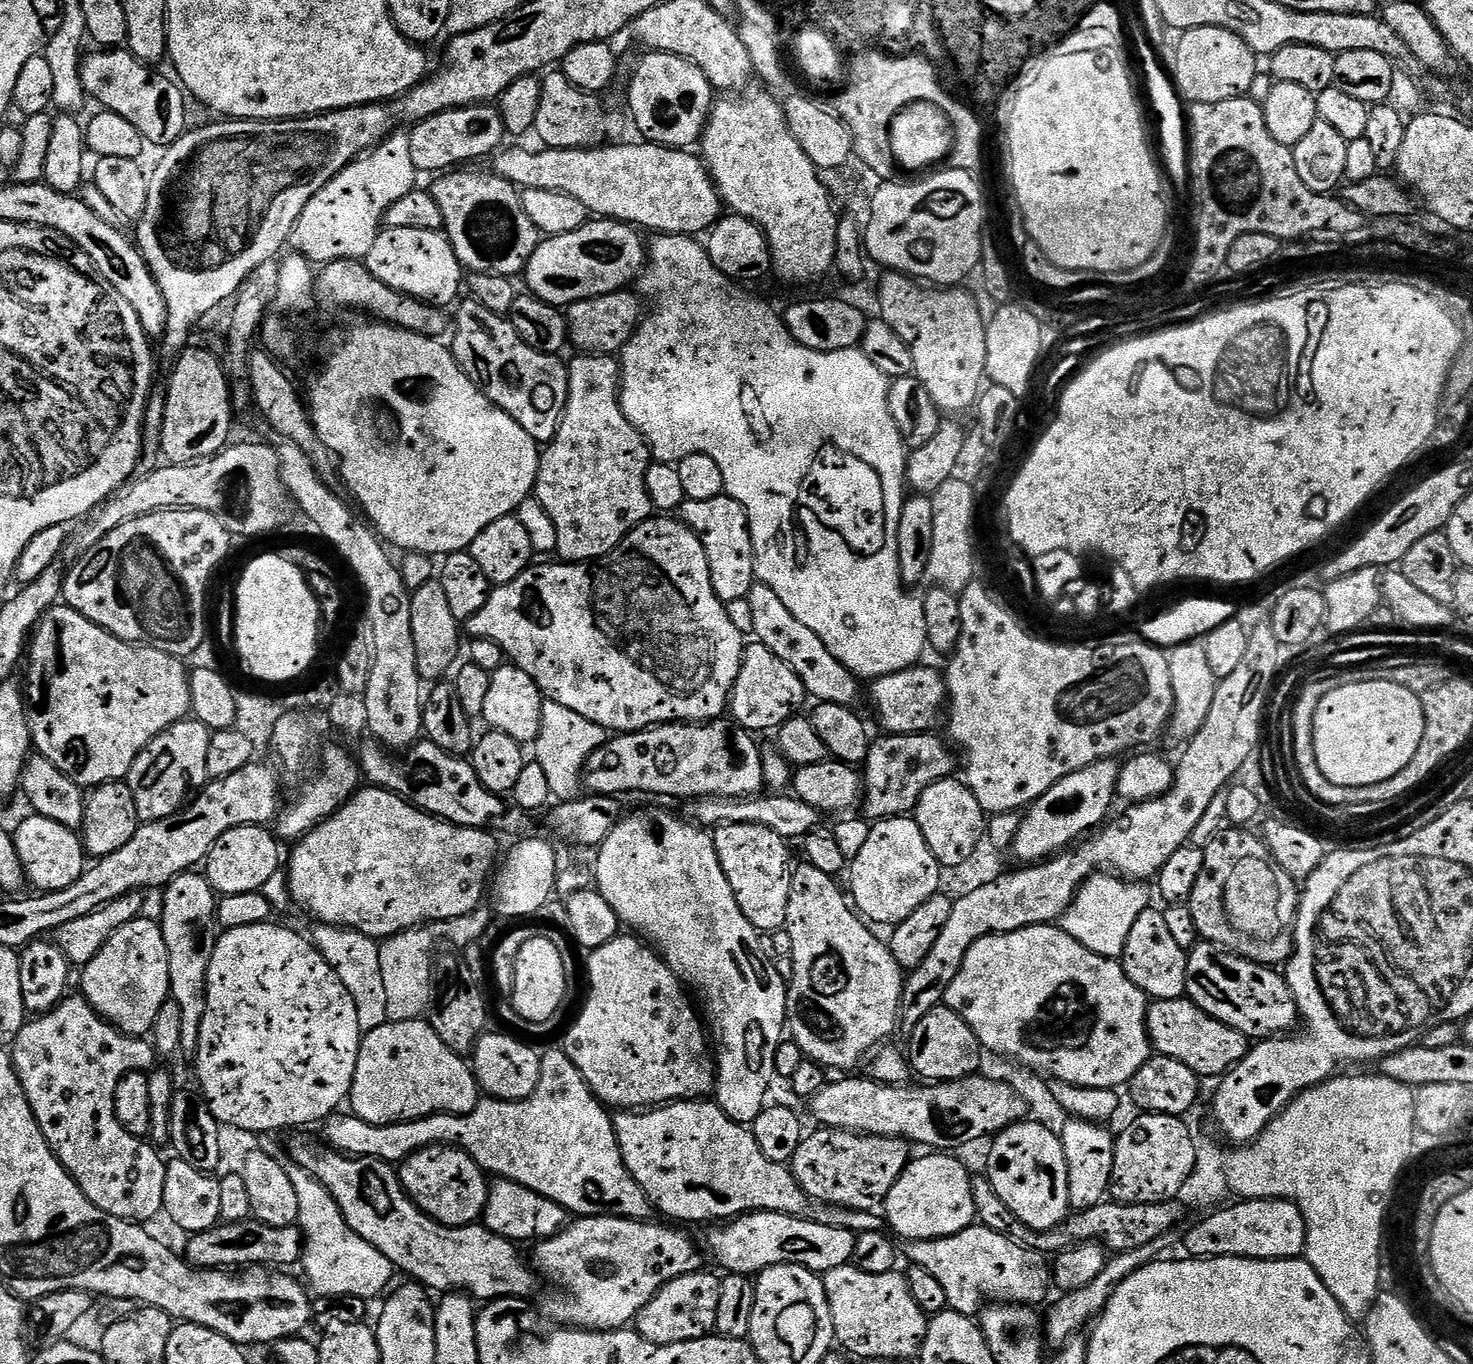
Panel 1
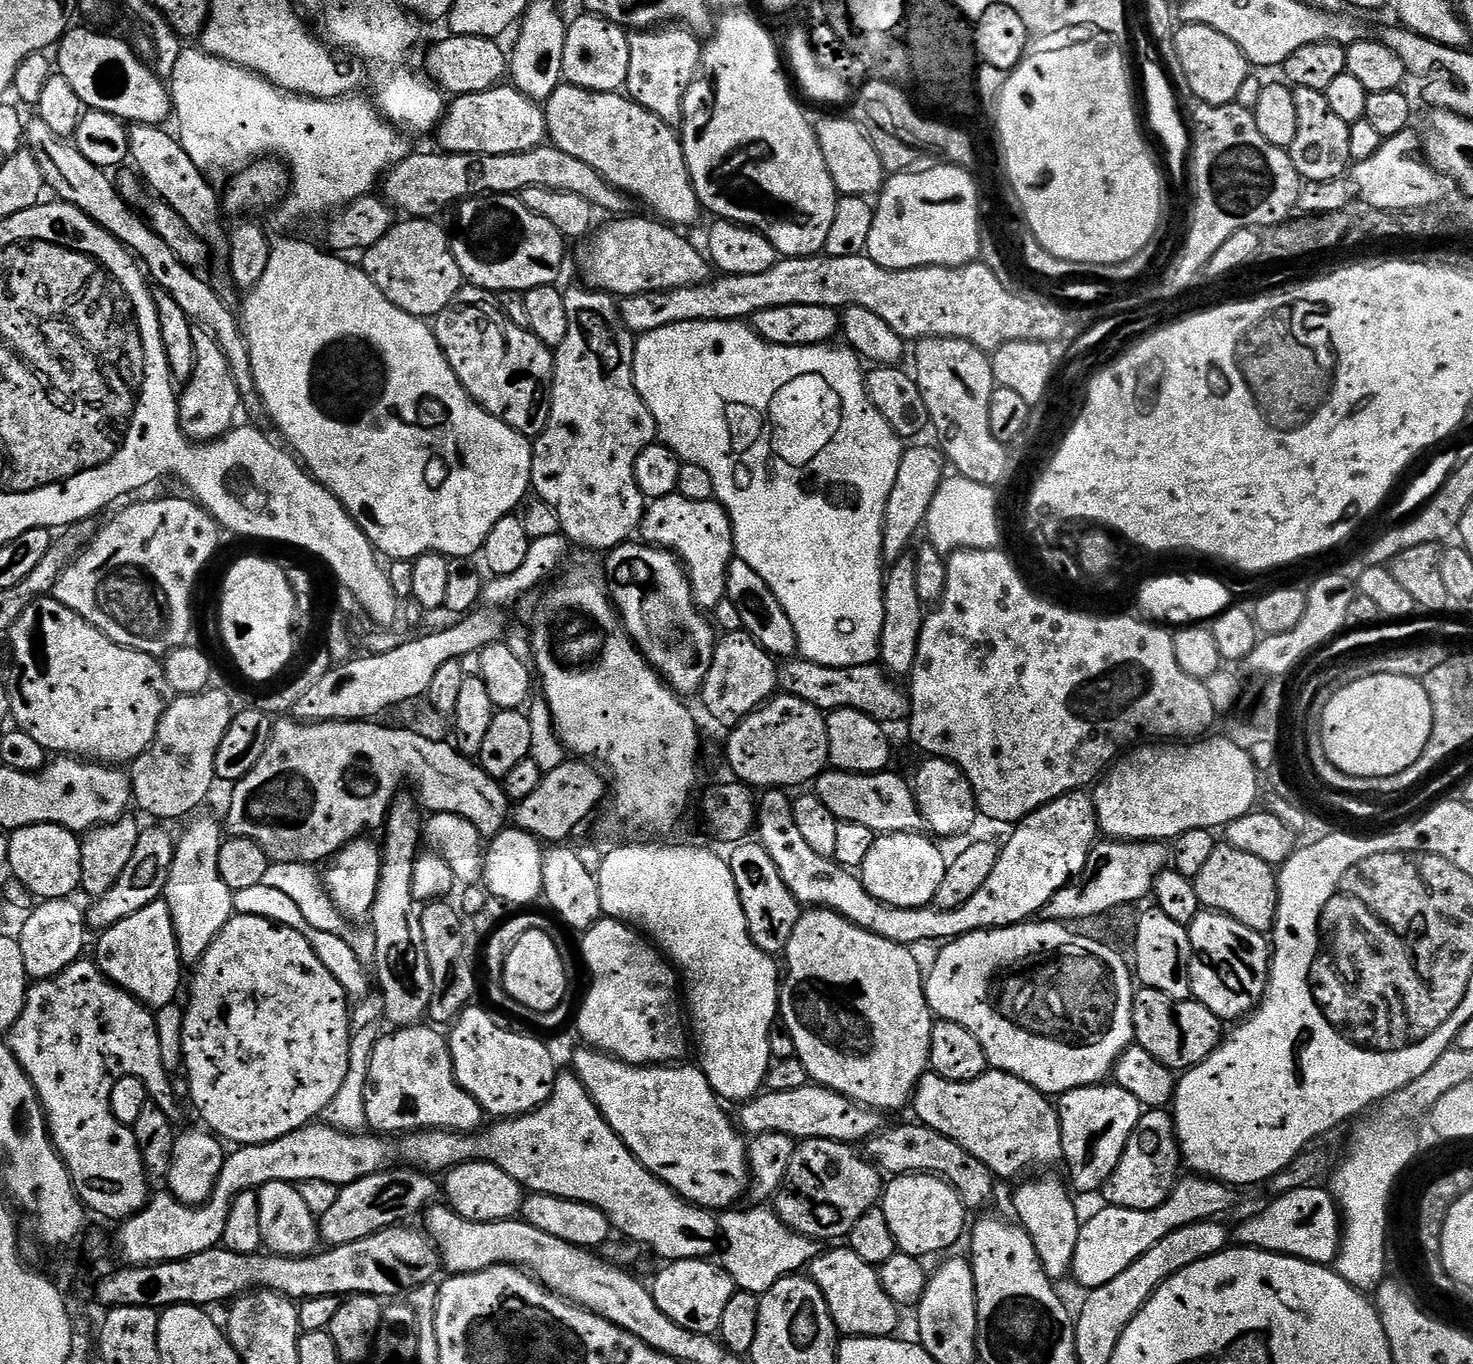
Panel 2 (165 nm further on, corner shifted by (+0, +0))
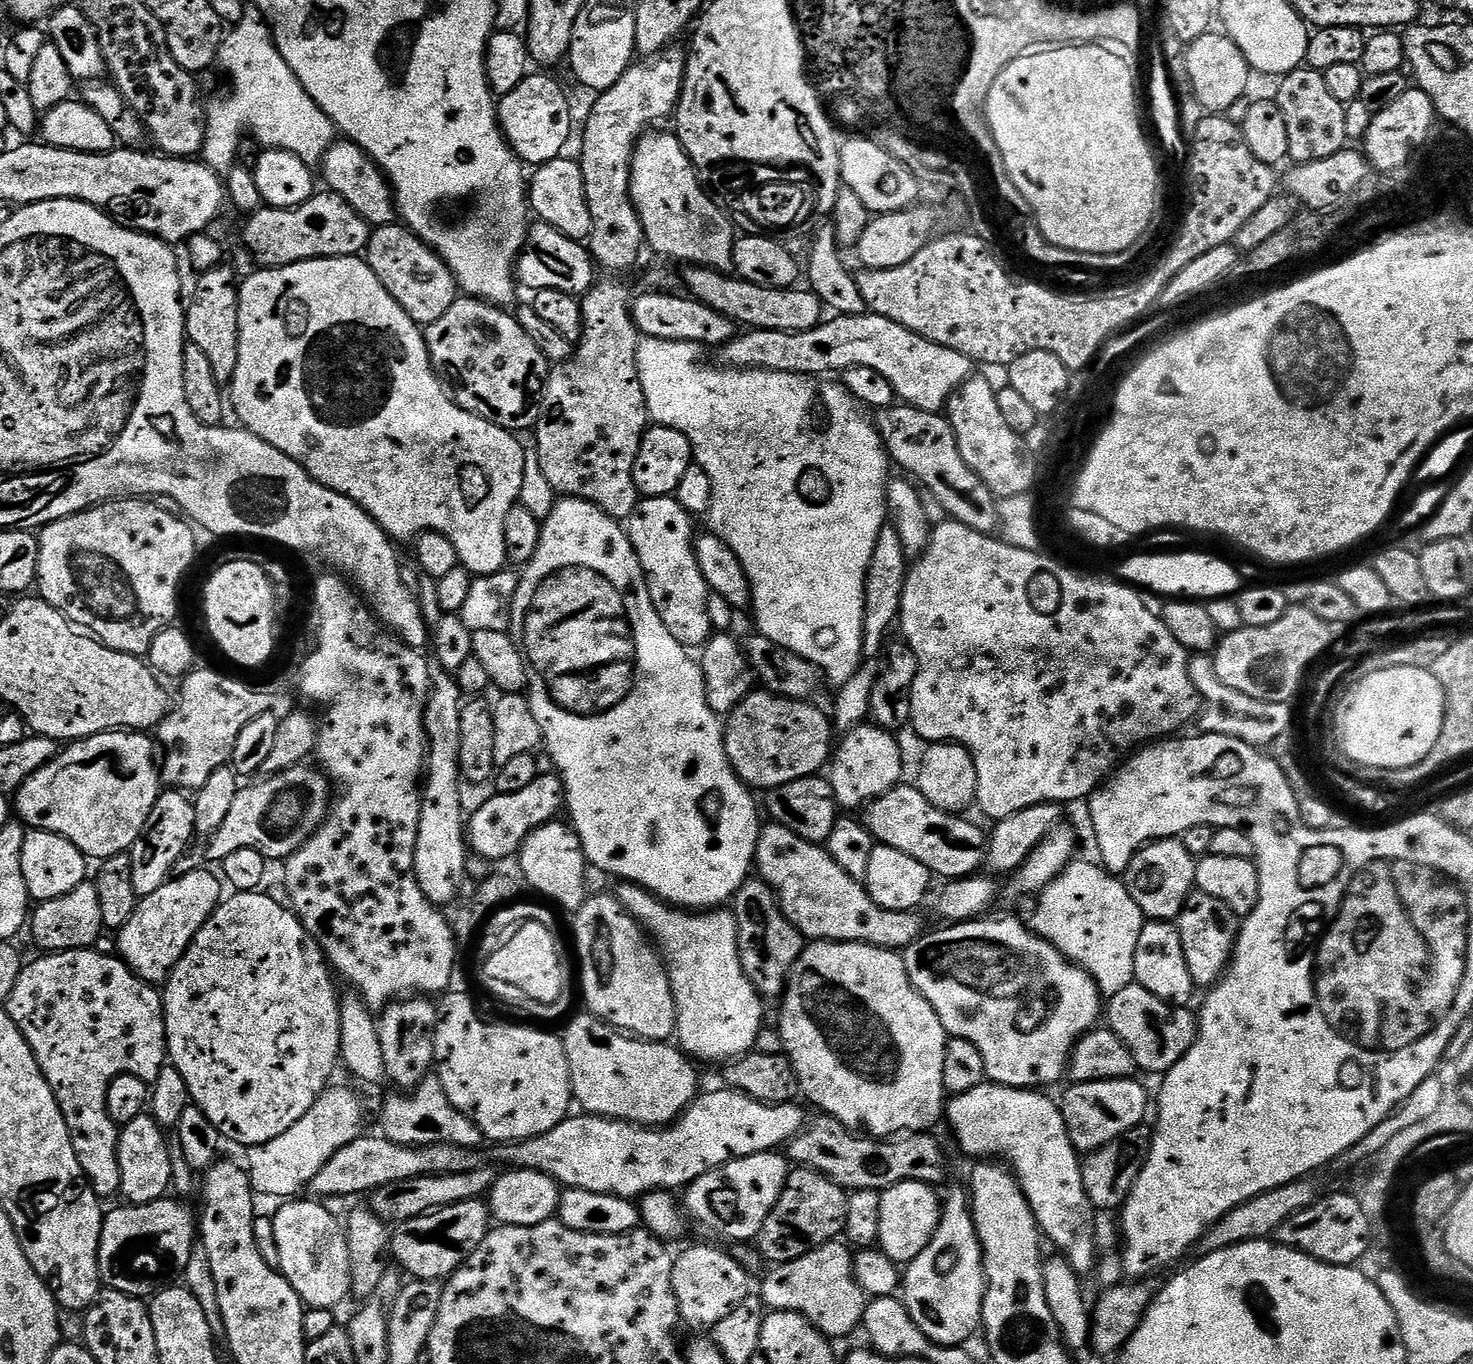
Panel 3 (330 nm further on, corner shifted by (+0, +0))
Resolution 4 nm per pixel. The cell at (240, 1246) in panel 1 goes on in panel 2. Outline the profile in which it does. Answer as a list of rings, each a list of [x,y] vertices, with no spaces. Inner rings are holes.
[[[396,1166],[387,1172],[370,1174],[353,1184],[345,1184],[339,1189],[334,1206],[330,1210],[318,1216],[318,1236],[321,1241],[325,1240],[325,1245],[337,1248],[350,1242],[358,1242],[362,1238],[374,1235],[387,1228],[394,1228],[403,1225],[411,1216],[418,1212],[423,1213],[437,1199],[438,1184],[431,1175],[426,1172],[417,1172],[407,1166]]]

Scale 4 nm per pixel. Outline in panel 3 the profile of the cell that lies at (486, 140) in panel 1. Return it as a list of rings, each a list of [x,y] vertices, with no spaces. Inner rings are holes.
[[[528,75],[499,101],[498,115],[516,155],[525,165],[539,166],[565,155],[564,147],[572,136],[572,104],[554,77]]]

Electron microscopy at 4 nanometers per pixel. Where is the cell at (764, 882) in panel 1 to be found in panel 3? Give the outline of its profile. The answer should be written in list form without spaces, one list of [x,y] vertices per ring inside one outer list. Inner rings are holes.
[[[749,878],[736,892],[734,915],[738,930],[738,950],[744,973],[761,997],[783,997],[788,977],[798,958],[804,953],[806,937],[784,917],[776,892],[765,880]]]

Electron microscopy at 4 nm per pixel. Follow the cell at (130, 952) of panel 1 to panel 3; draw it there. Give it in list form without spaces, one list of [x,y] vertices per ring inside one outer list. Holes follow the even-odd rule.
[[[198,866],[194,871],[187,872],[184,876],[173,875],[162,886],[158,886],[158,890],[154,890],[154,894],[143,897],[139,901],[134,914],[130,914],[130,922],[126,922],[126,926],[122,926],[118,930],[116,946],[120,959],[146,983],[160,986],[167,981],[174,966],[178,966],[182,954],[186,954],[186,950],[194,942],[198,930],[202,930],[205,922],[212,917],[213,910],[222,903],[226,888],[221,877],[217,873],[216,876],[212,872],[207,872],[204,866]]]

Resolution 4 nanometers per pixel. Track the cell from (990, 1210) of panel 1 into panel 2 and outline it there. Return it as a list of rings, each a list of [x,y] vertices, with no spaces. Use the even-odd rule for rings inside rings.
[[[911,1122],[900,1124],[897,1128],[885,1126],[874,1136],[863,1141],[862,1152],[867,1159],[875,1164],[885,1177],[897,1176],[937,1176],[944,1180],[958,1194],[965,1209],[984,1208],[992,1200],[992,1183],[994,1177],[990,1169],[982,1166],[974,1154],[966,1154],[958,1142],[950,1142],[938,1130],[927,1128],[925,1124]]]

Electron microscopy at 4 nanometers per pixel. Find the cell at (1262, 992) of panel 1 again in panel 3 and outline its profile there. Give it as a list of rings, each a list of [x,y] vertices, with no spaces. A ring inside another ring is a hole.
[[[1199,890],[1193,891],[1178,917],[1178,927],[1182,938],[1182,950],[1186,954],[1186,966],[1190,966],[1190,978],[1194,978],[1197,989],[1208,990],[1215,985],[1229,967],[1236,938],[1240,934],[1241,921],[1218,898]]]

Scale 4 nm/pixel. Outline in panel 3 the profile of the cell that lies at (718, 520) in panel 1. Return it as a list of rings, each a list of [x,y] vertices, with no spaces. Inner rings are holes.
[[[675,495],[671,496],[645,496],[637,499],[634,510],[626,521],[626,531],[630,542],[634,546],[634,554],[638,554],[638,562],[644,571],[644,581],[650,594],[650,602],[654,602],[654,610],[658,618],[683,648],[689,650],[703,649],[704,645],[712,639],[714,629],[710,622],[710,610],[708,609],[708,597],[710,589],[706,578],[702,574],[702,566],[696,557],[696,541],[698,531],[694,525],[694,517],[691,512],[676,501]]]

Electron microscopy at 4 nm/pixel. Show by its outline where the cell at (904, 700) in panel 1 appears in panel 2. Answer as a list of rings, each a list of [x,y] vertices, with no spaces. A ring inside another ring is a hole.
[[[788,658],[779,665],[779,687],[789,696],[802,698],[802,702],[810,702],[810,706],[819,708],[827,714],[834,710],[849,708],[858,710],[870,718],[879,720],[885,726],[891,726],[895,720],[909,715],[910,696],[899,688],[895,679],[889,678],[883,667],[876,664],[863,664],[849,668],[822,666],[803,658]]]

